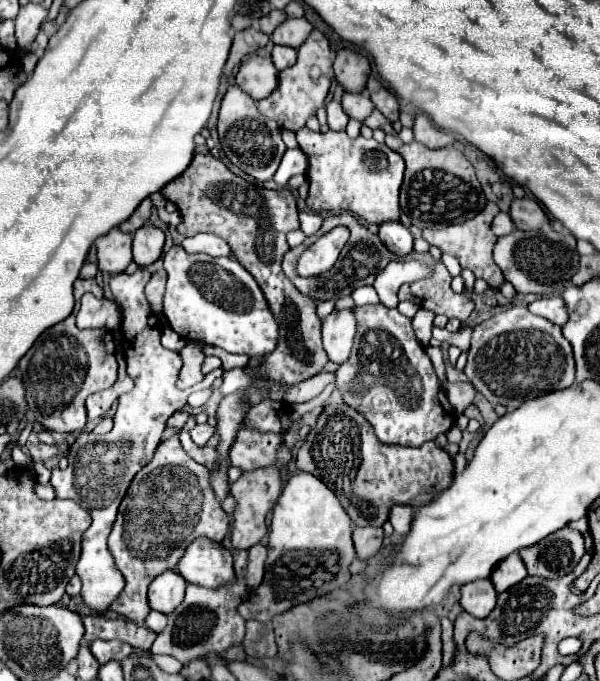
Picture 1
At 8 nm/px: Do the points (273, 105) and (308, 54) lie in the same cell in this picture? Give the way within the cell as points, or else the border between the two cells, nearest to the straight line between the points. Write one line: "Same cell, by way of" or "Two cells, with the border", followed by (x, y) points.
Same cell, by way of (288, 97)

